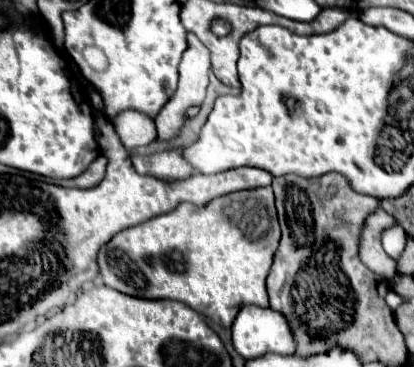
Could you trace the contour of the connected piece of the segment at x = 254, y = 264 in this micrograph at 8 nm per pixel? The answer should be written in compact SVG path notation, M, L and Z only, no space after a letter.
M271 187L237 191L203 207L181 203L171 213L123 229L101 247L99 271L103 283L115 291L141 299L183 301L211 321L231 327L241 307L269 307L265 277L279 237Z

